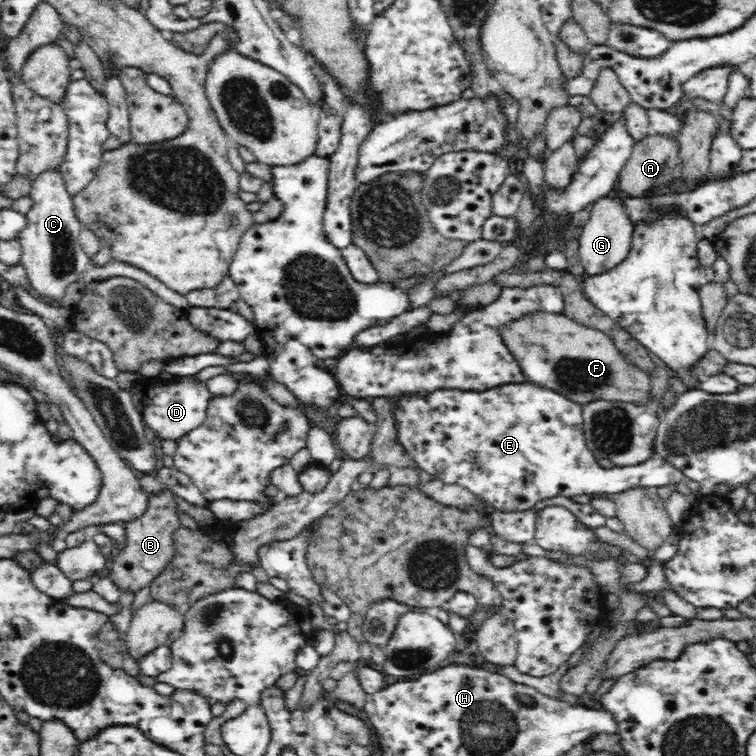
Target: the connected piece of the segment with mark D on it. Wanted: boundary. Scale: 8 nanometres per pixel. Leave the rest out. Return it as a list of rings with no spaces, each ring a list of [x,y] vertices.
[[[193,375],[176,377],[176,380],[168,380],[168,382],[159,380],[159,377],[134,378],[134,386],[130,386],[129,393],[132,395],[136,410],[142,415],[144,426],[145,424],[150,426],[160,438],[172,438],[174,441],[197,429],[206,420],[211,398],[208,383],[195,380]]]

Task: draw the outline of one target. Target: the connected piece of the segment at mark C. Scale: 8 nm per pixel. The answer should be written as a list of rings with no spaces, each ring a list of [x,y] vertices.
[[[58,168],[35,176],[29,194],[33,200],[32,208],[25,214],[27,227],[17,236],[22,248],[20,262],[26,269],[31,290],[43,300],[58,303],[64,298],[66,288],[92,266],[91,258],[79,243],[84,228],[74,214],[73,199],[65,181]]]

